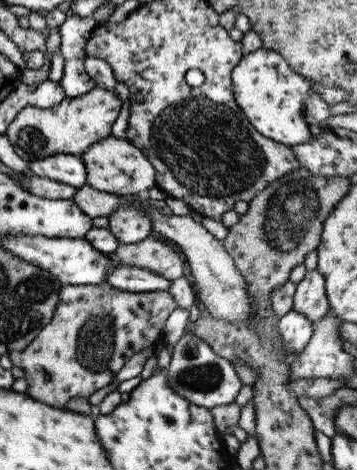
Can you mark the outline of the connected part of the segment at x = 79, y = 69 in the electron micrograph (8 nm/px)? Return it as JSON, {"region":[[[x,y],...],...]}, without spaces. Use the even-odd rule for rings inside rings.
{"region":[[[69,16],[57,28],[60,34],[59,54],[63,58],[63,70],[58,84],[63,88],[65,97],[75,98],[87,94],[96,84],[85,74],[83,61],[85,41],[97,26],[90,17]]]}

